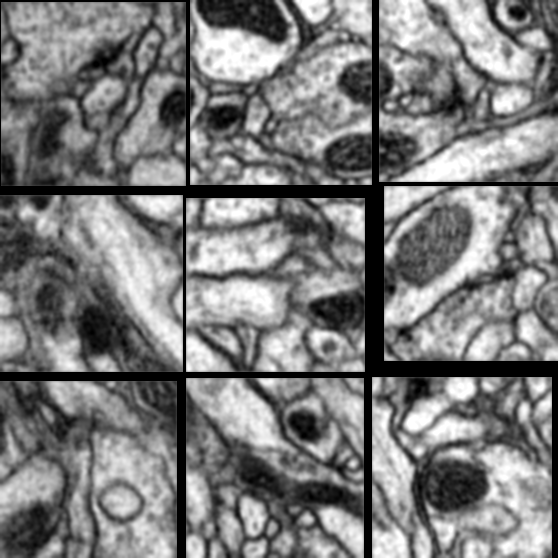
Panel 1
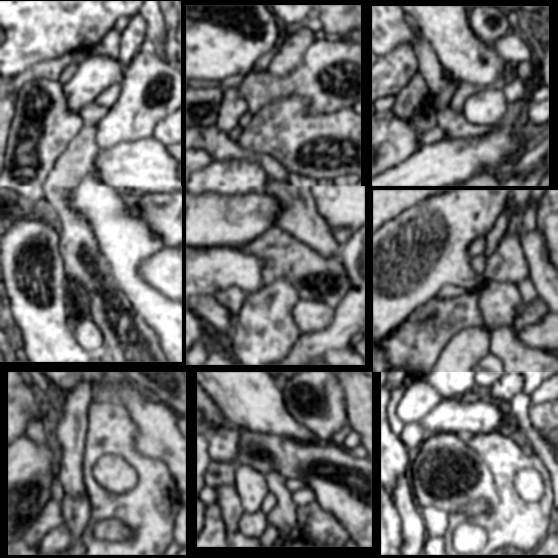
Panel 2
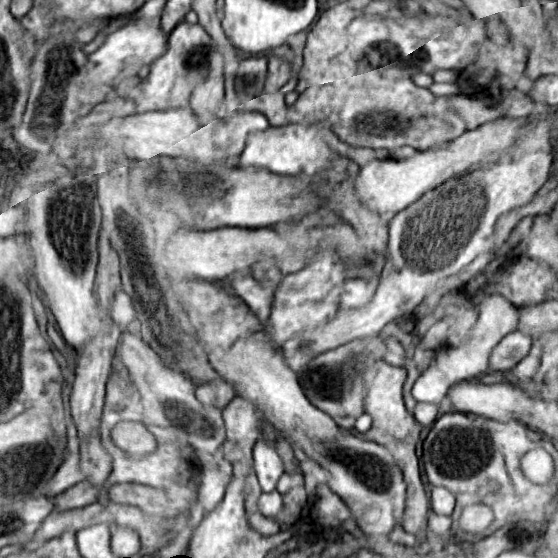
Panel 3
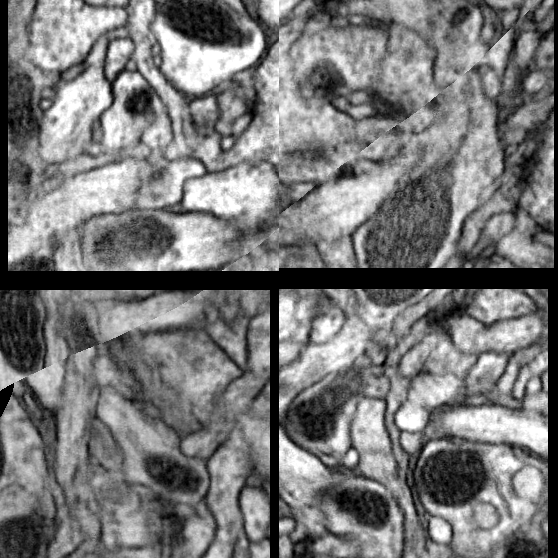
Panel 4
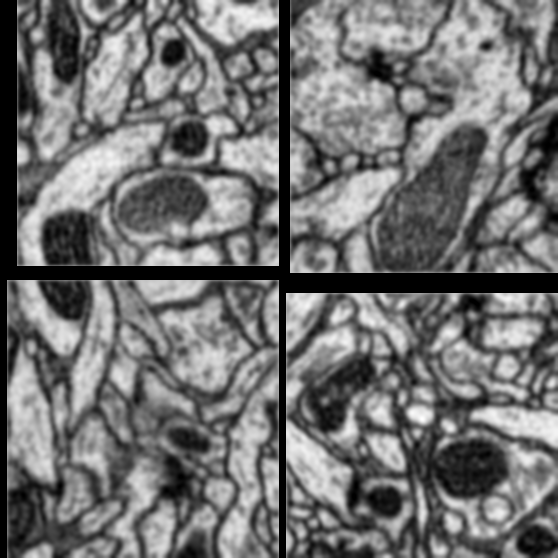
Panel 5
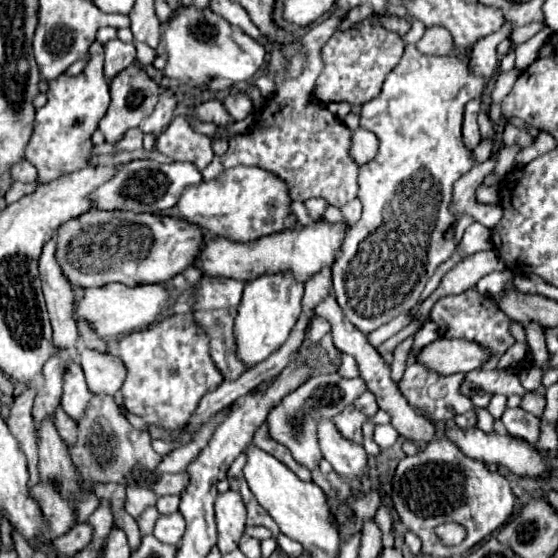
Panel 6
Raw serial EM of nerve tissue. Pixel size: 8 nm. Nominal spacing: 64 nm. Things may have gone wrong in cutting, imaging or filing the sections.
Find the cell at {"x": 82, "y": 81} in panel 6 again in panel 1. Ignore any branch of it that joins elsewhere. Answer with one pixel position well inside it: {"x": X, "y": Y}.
{"x": 108, "y": 92}

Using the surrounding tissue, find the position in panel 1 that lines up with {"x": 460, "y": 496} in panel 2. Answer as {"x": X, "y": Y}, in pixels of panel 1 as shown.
{"x": 468, "y": 508}

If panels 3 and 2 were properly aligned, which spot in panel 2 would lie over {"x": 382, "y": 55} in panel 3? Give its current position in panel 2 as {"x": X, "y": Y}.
{"x": 344, "y": 74}

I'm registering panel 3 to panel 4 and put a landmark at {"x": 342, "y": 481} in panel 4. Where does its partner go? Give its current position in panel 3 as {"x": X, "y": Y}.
{"x": 352, "y": 444}

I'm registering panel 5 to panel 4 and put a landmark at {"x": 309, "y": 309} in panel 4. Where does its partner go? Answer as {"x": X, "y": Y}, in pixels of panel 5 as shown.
{"x": 321, "y": 299}

